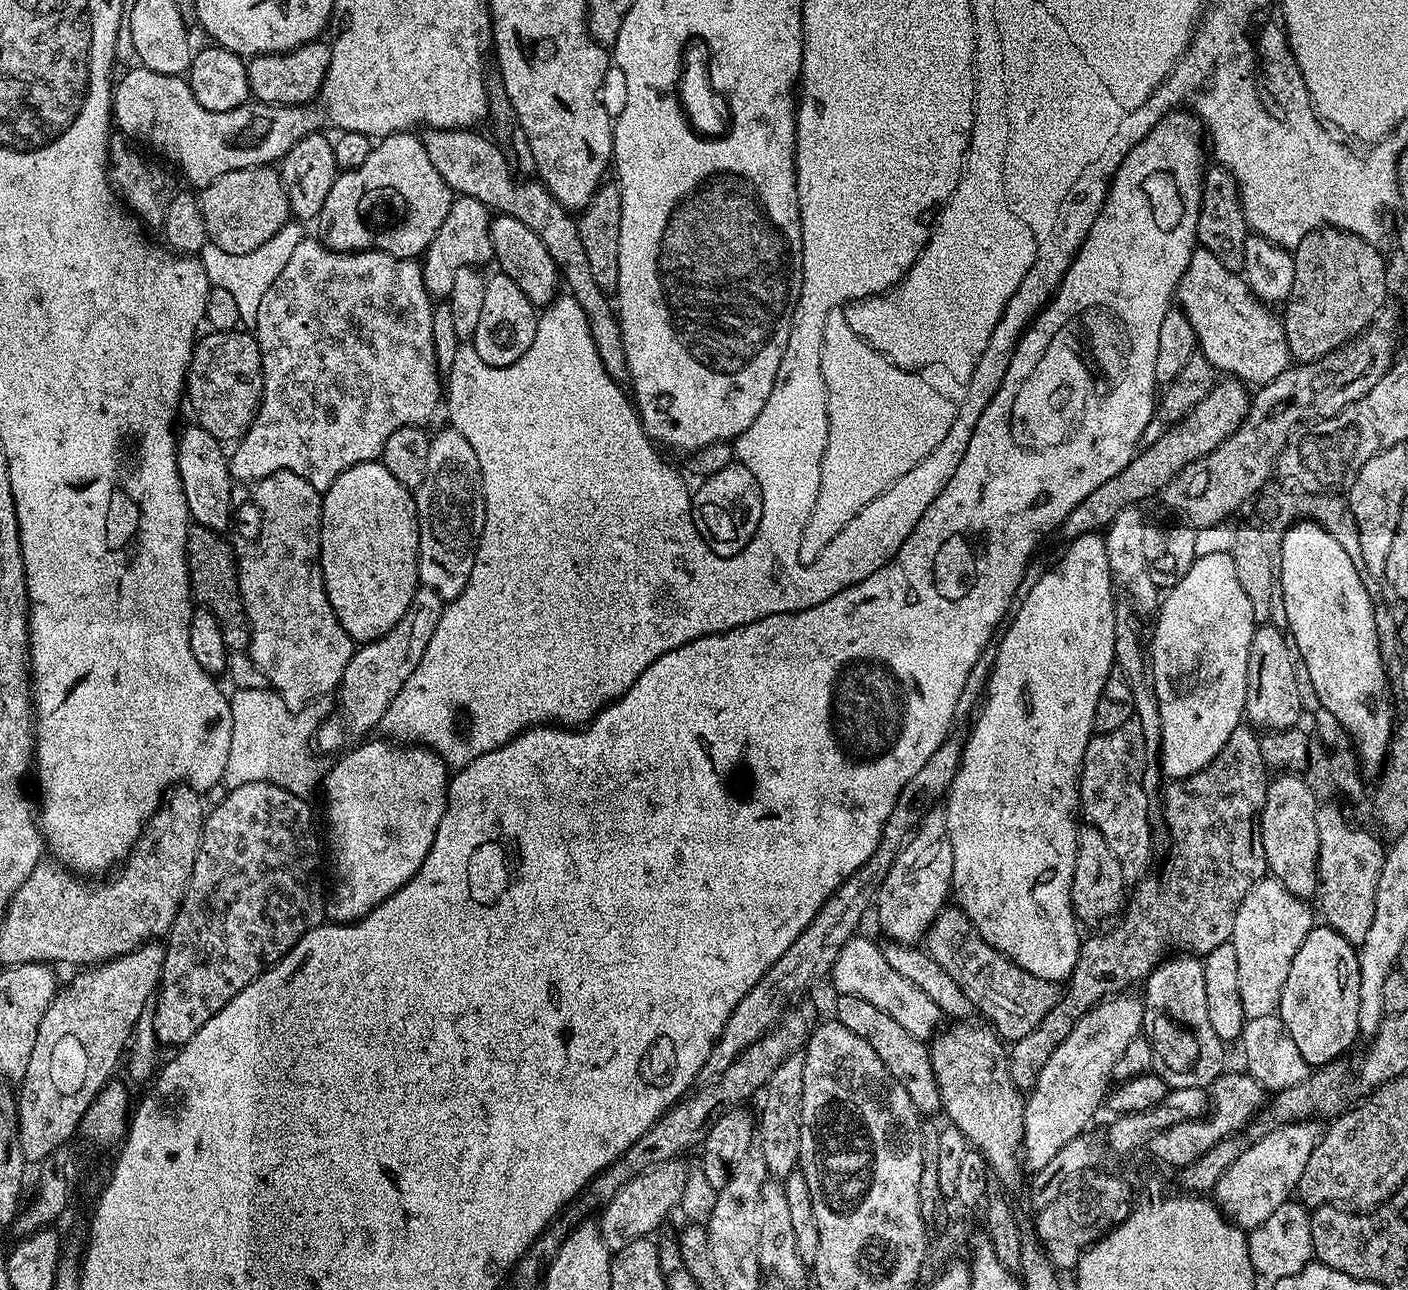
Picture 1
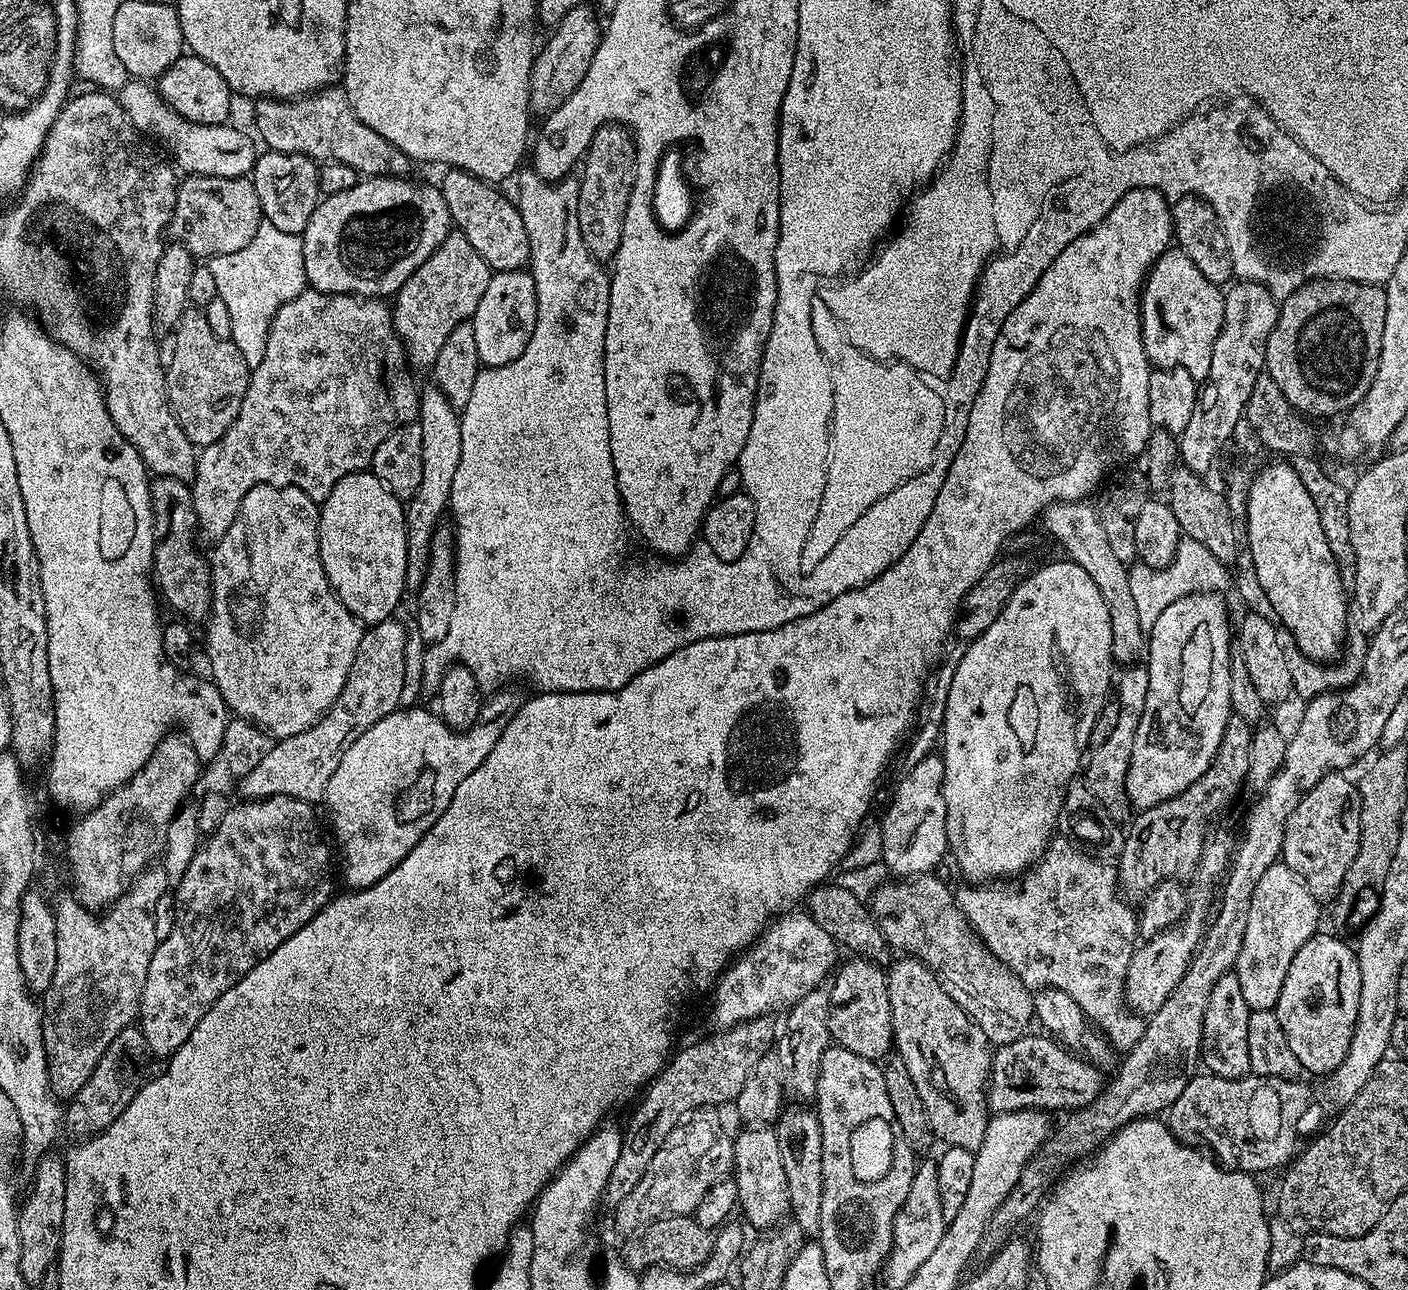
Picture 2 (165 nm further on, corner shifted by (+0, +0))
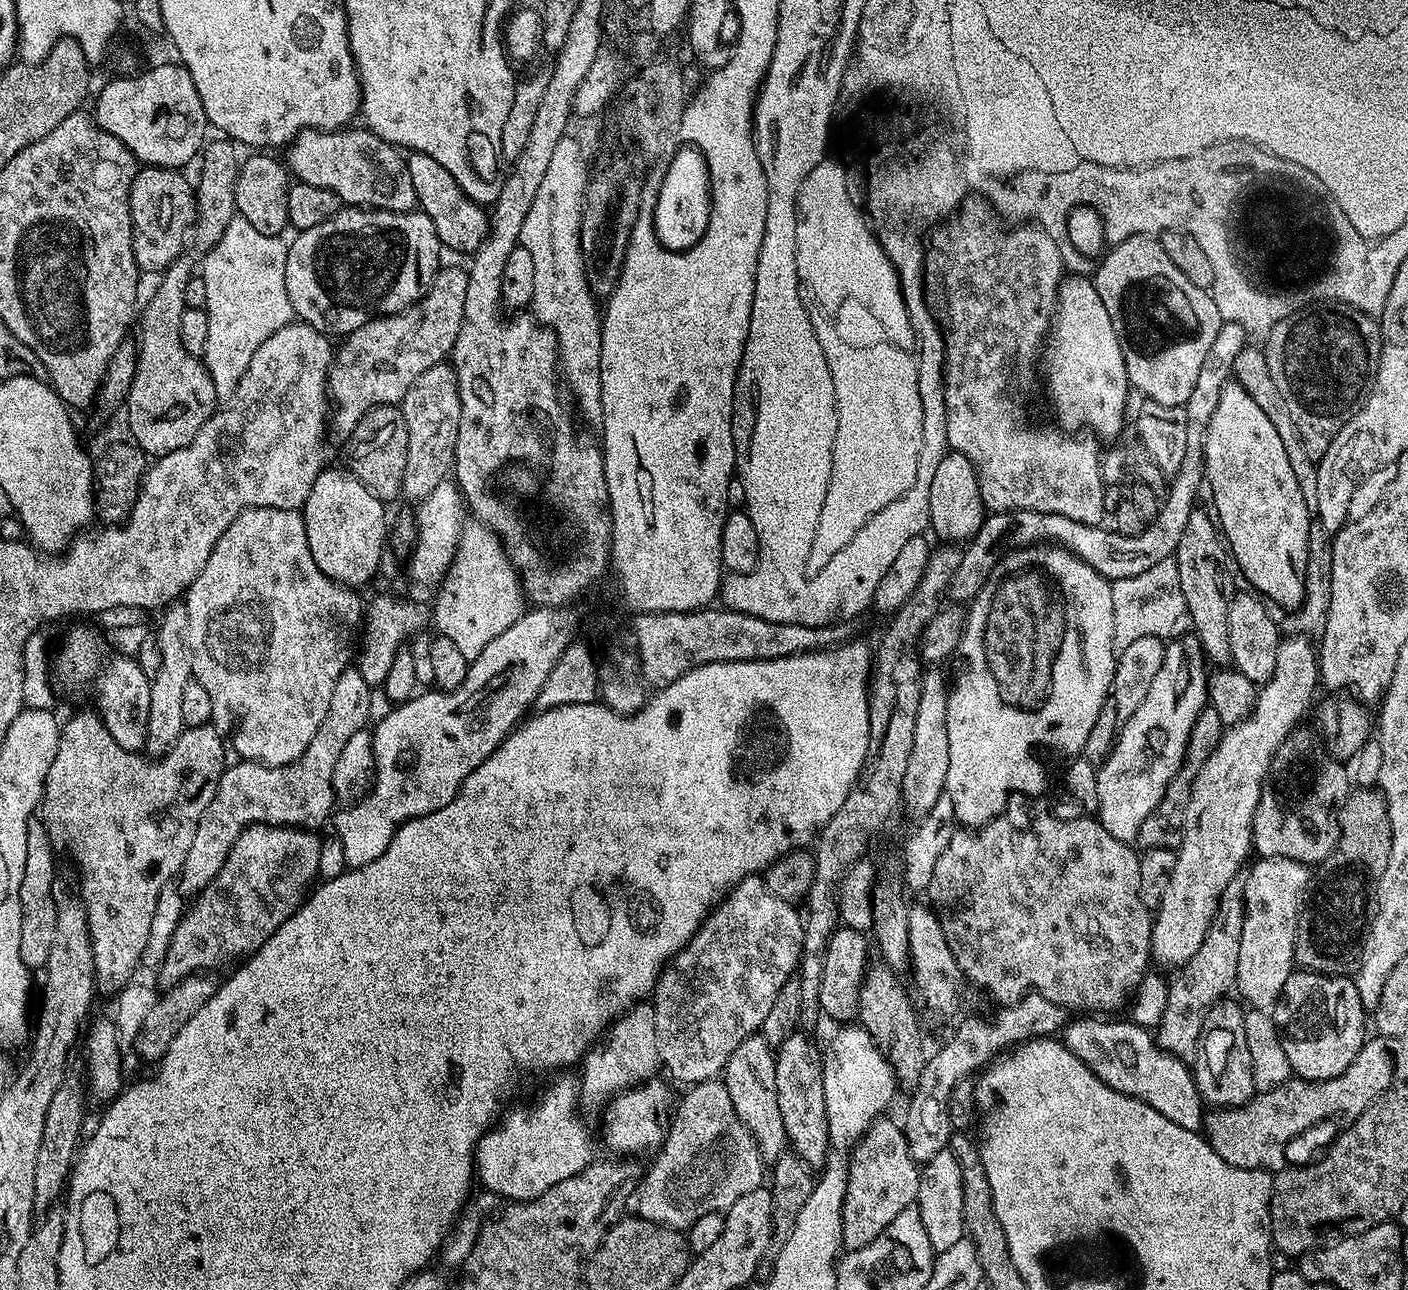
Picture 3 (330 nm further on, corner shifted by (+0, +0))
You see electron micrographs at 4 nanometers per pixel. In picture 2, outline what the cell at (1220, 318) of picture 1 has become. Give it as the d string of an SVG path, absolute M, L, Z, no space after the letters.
M1169 246L1152 263L1140 293L1140 333L1142 346L1148 355L1149 365L1160 370L1181 368L1186 370L1197 382L1210 374L1210 354L1224 321L1224 292L1202 275L1202 270L1186 258L1182 249Z

